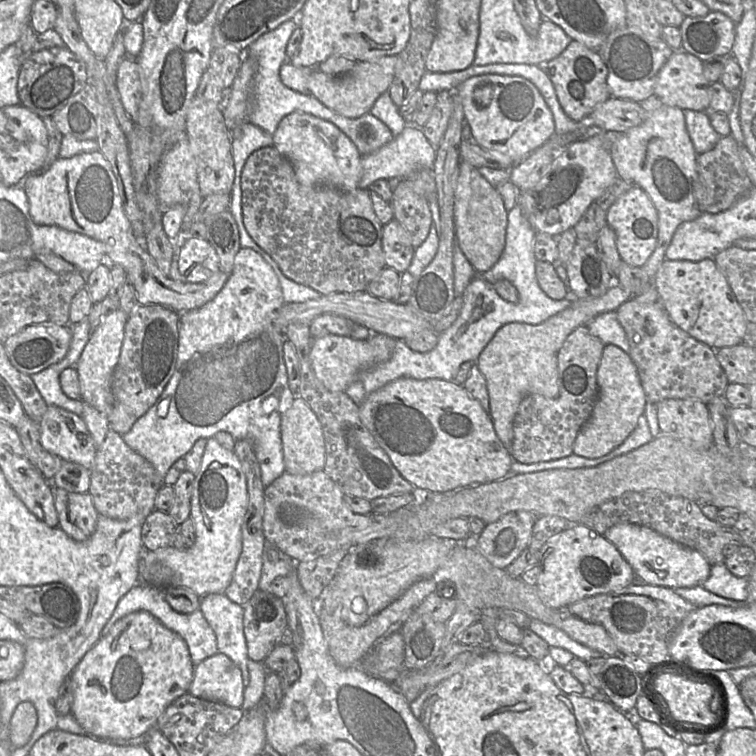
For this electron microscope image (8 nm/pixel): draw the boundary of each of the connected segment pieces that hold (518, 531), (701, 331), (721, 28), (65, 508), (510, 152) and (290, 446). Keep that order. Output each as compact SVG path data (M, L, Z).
M515 511L485 525L477 536L477 551L492 566L505 570L528 548L536 518L532 512Z
M713 258L701 261L665 259L652 284L672 322L697 341L715 350L748 342L749 322Z
M710 10L705 16L687 16L679 26L681 50L702 61L715 56L729 56L735 40L735 28L736 24L722 12Z
M54 487L59 527L76 541L87 540L96 530L99 513L92 496Z
M481 74L454 91L460 98L473 141L484 149L509 156L515 163L544 145L555 134L553 115L537 87L522 76Z
M295 397L292 406L282 417L281 440L287 472L295 475L306 475L323 470L325 465L325 444L322 427L315 413L300 397Z

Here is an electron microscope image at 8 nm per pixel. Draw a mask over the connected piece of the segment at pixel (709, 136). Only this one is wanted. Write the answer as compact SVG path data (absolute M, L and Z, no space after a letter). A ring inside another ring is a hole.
M683 110L686 128L697 154L711 150L722 137L710 124L710 111Z

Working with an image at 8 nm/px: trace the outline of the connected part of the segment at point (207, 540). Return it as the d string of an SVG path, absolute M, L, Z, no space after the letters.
M215 438L207 439L201 466L195 475L191 496L190 518L195 526L195 543L192 547L183 549L177 549L172 545L155 551L144 549L140 560L140 583L156 588L188 588L200 598L208 594L224 594L232 581L242 551L242 523L247 507L247 479L239 458L233 451L220 445Z

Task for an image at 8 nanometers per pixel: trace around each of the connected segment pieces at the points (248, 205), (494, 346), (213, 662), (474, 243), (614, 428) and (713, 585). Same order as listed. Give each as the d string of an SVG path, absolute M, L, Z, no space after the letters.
M267 146L255 150L247 158L241 174L241 192L243 222L248 233L256 244L272 257L282 273L290 280L308 286L322 295L362 292L367 291L369 284L386 267L382 249L383 224L379 221L374 212L369 189L357 187L352 191L343 191L327 185L301 185L295 176L291 162L286 157L281 155L276 148L273 146Z
M613 282L603 295L574 299L566 309L540 324L511 322L497 330L475 364L486 381L489 417L494 431L508 451L513 440L513 421L520 402L529 394L540 394L547 398L558 396L557 354L567 336L575 328L587 325L599 314L616 311L631 297L629 291Z
M216 653L195 666L188 692L201 699L241 708L244 690L241 669L228 656Z
M461 160L454 200L455 242L477 274L489 270L499 260L505 247L507 218L508 211L496 187L477 168Z
M613 344L604 346L597 368L597 385L597 401L573 444L573 454L585 458L599 458L618 447L636 427L647 400L630 355Z
M723 563L711 566L710 575L702 584L702 587L729 600L737 602L751 601L747 578L735 577Z

